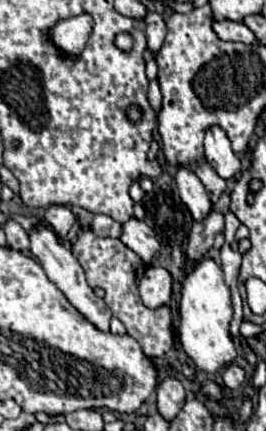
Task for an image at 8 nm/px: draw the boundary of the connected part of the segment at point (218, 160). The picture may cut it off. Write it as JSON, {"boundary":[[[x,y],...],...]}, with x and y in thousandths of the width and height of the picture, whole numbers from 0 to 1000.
{"boundary":[[[793,292],[771,306],[771,371],[808,390],[808,399],[861,418],[906,399],[906,376],[868,348],[861,316],[823,292]]]}

